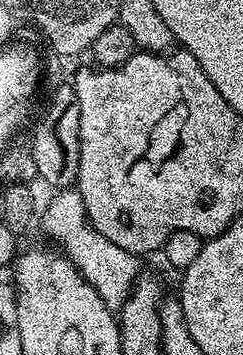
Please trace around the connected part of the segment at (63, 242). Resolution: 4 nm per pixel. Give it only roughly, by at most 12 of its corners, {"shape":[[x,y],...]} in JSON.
{"shape":[[73,187],[53,193],[42,228],[112,310],[139,257],[90,224]]}

